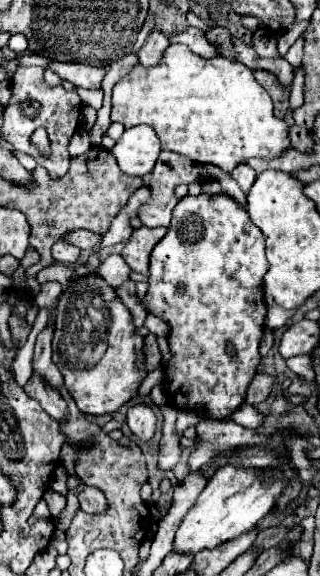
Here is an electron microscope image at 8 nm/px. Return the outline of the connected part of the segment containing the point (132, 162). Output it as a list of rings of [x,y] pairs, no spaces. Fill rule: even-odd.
[[[150,126],[126,128],[112,150],[122,172],[128,176],[146,176],[154,170],[160,154],[160,140]]]

